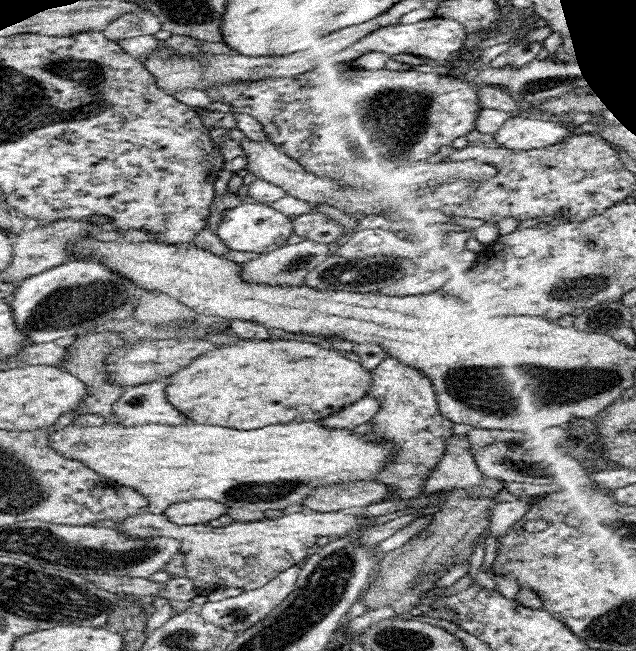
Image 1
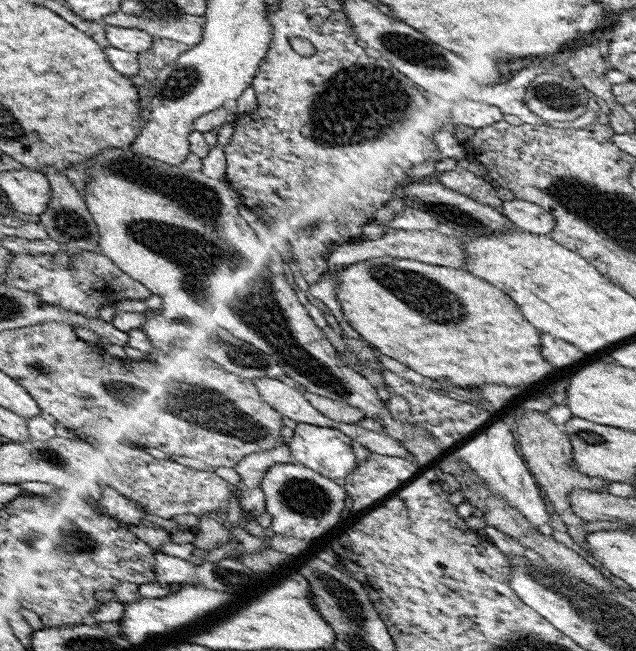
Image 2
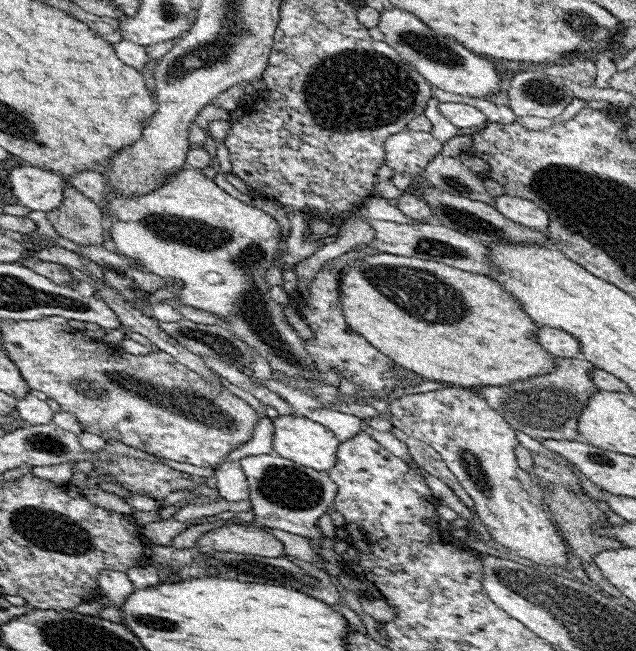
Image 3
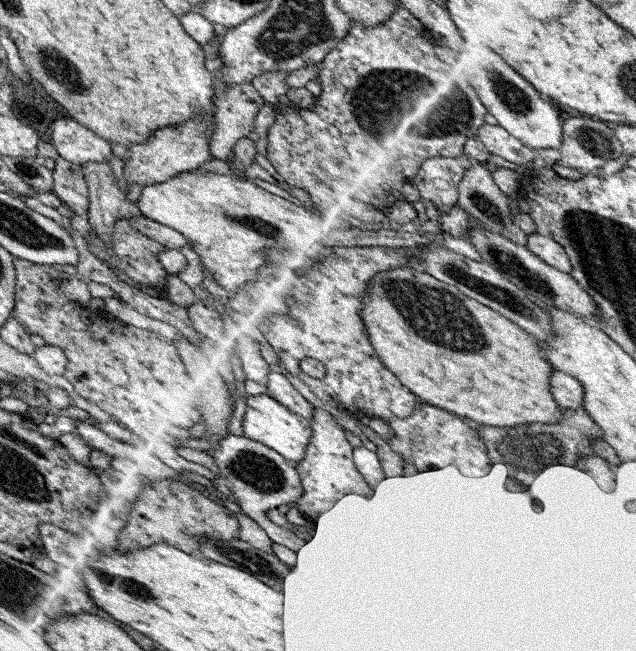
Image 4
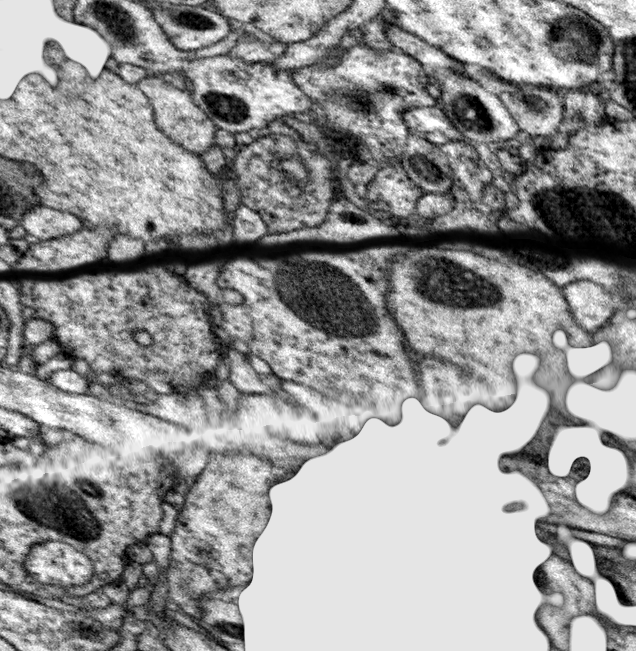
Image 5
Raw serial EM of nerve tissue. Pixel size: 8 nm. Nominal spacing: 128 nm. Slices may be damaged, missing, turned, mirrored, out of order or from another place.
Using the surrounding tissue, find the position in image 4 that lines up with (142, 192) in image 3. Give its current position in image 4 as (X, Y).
(172, 161)

